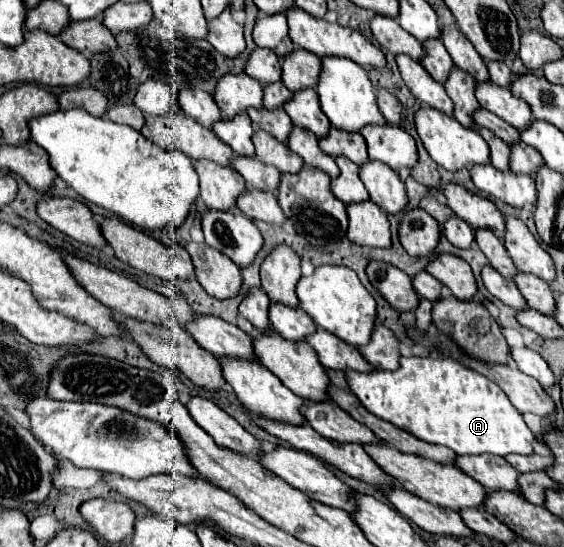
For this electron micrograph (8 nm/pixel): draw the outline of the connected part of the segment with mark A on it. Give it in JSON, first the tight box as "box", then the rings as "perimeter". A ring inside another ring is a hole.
{"box":[345,357,535,457],"perimeter":[[[401,357],[399,369],[395,371],[373,369],[369,373],[359,373],[345,369],[345,377],[349,389],[369,413],[409,431],[421,441],[445,445],[457,455],[493,453],[505,457],[509,453],[533,453],[535,435],[503,389],[455,359]]]}

